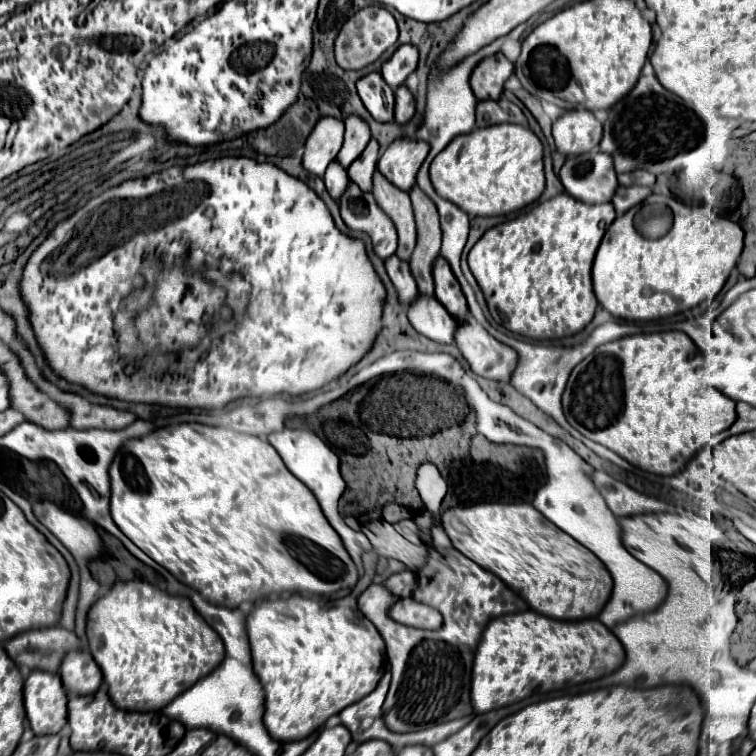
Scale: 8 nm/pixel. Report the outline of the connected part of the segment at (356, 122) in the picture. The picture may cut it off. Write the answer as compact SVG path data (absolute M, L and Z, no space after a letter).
M348 115L344 119L346 133L344 133L344 145L338 153L338 161L342 167L348 167L354 159L360 157L364 147L370 141L370 129L364 119L358 119L358 115Z

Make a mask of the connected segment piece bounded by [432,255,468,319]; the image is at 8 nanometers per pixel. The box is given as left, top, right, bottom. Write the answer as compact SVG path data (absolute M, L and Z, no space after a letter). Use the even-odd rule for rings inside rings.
M442 255L434 261L432 275L434 275L436 299L448 309L448 313L454 319L464 319L464 313L468 311L466 297L462 295L462 289L458 287L458 281L456 281L454 273L450 271L450 265L446 263L446 259Z

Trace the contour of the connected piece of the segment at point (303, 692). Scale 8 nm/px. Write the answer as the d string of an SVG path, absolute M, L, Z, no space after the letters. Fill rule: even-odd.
M292 595L290 599L274 599L274 601L260 601L254 611L248 615L246 619L246 629L248 629L248 637L250 637L250 645L252 645L252 659L254 659L254 671L260 677L264 691L266 691L266 713L264 713L264 725L268 729L268 733L276 739L276 741L300 741L306 739L308 735L312 735L314 731L318 731L328 717L338 715L342 709L346 709L350 703L356 703L358 699L366 697L370 691L374 691L374 687L378 685L378 679L382 677L382 663L384 663L384 643L382 639L374 637L370 633L370 629L364 625L364 617L358 613L358 609L354 609L356 601L346 601L344 605L336 607L324 607L322 601L318 599L304 599L300 595Z

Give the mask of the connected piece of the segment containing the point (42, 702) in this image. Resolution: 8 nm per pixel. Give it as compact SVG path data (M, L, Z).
M32 671L24 685L24 707L36 735L54 735L68 721L66 691L60 675Z

